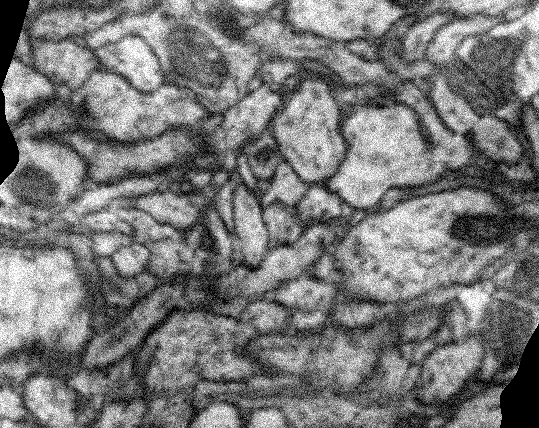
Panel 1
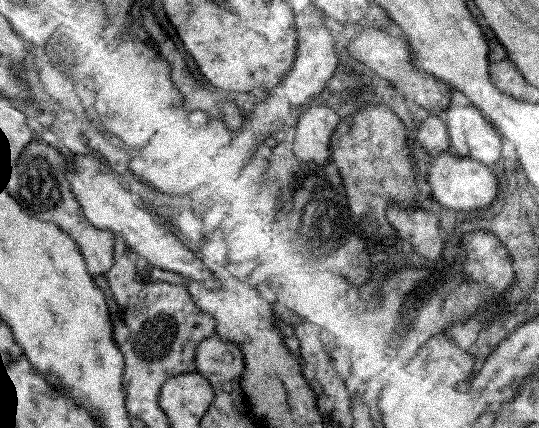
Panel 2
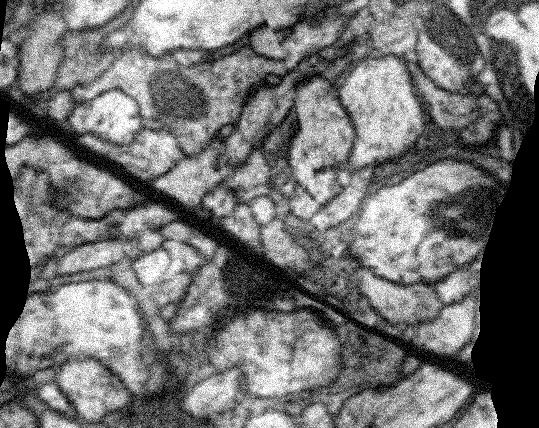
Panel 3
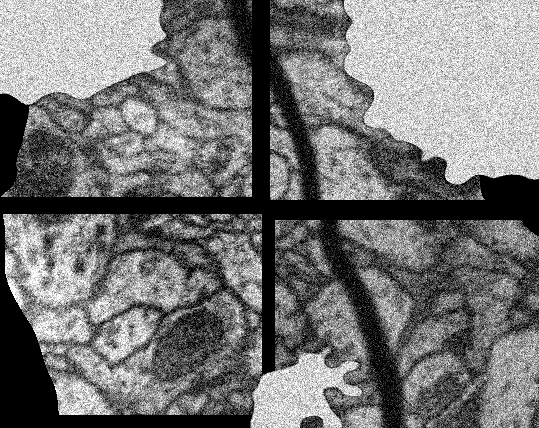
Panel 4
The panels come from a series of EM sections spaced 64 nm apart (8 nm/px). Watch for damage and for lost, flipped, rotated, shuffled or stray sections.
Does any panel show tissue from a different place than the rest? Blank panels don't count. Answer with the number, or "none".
none

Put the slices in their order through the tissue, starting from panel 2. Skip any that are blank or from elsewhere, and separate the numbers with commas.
2, 3, 1, 4

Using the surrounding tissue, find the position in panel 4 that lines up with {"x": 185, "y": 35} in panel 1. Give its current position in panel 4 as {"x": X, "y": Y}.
{"x": 170, "y": 367}

